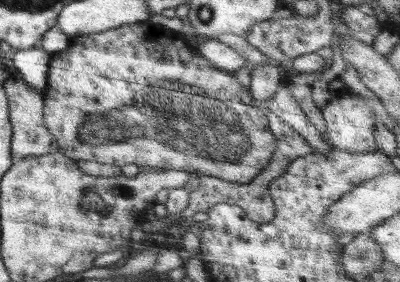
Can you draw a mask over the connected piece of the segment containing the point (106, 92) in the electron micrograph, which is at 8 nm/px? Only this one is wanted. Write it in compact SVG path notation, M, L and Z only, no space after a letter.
M145 20L143 22L137 24L131 24L127 26L121 26L118 29L107 30L105 32L99 34L85 34L85 36L78 36L70 38L71 42L68 46L67 50L61 50L60 52L55 52L51 54L51 62L49 62L49 70L47 77L48 86L43 91L44 94L44 125L47 127L47 130L55 137L55 142L58 144L59 151L63 153L65 156L72 158L75 161L78 160L90 160L95 161L99 160L99 154L105 154L105 150L111 150L111 152L107 152L107 154L121 154L121 162L117 162L119 166L123 166L123 164L133 164L139 166L139 168L153 168L153 169L165 169L165 170L180 170L187 171L190 174L195 174L199 172L200 174L209 175L212 177L217 177L223 179L224 181L235 182L237 184L247 184L251 182L255 176L258 175L266 166L267 163L271 160L271 157L274 155L276 151L277 141L271 132L268 119L265 116L263 111L263 107L261 104L256 103L256 100L252 99L252 94L250 91L245 88L237 77L235 77L234 73L224 71L218 68L215 68L212 63L213 59L207 56L205 53L198 53L191 45L188 44L187 40L181 35L180 32L173 32L173 30L169 30L169 28L165 28L163 26L159 26L159 24L152 24L151 21Z

